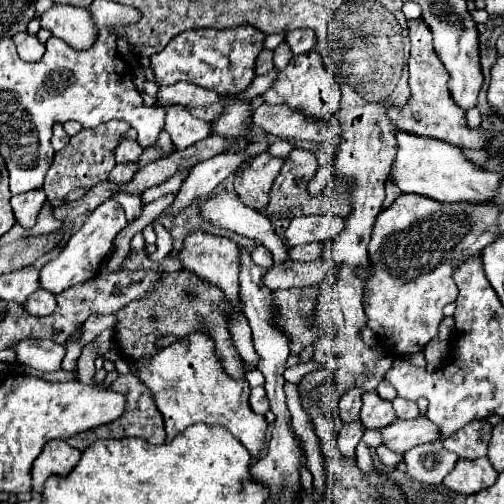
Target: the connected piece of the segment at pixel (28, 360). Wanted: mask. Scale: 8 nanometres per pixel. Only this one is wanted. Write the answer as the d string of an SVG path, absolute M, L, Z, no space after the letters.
M23 340L15 348L17 360L39 372L57 372L65 358L65 348L49 340Z

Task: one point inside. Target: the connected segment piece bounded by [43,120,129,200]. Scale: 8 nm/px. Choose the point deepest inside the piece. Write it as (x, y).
(87, 160)

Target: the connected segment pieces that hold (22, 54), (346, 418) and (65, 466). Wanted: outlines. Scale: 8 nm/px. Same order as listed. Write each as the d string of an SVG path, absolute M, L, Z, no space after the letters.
M19 32L13 36L13 42L17 46L17 52L19 52L19 58L25 60L25 62L37 62L41 60L43 52L45 52L45 44L41 44L37 40L37 36L31 36L27 32Z
M349 390L345 396L341 396L339 402L339 412L341 412L341 420L343 424L349 422L359 422L359 412L361 412L361 390Z
M65 440L47 442L45 450L41 450L37 460L33 462L33 470L31 470L33 490L41 492L43 482L51 474L57 474L57 476L69 474L69 470L79 462L79 456L81 456L81 452L73 450L73 446L69 446Z

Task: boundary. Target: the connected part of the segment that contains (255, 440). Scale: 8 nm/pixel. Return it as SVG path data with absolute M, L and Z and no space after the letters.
M195 332L191 336L185 336L165 346L151 360L141 360L133 364L131 370L151 390L157 410L163 414L165 420L167 442L191 424L215 424L227 428L249 450L253 460L259 458L265 442L267 420L265 416L255 414L249 406L249 382L235 380L225 374L215 356L213 340L207 334Z

